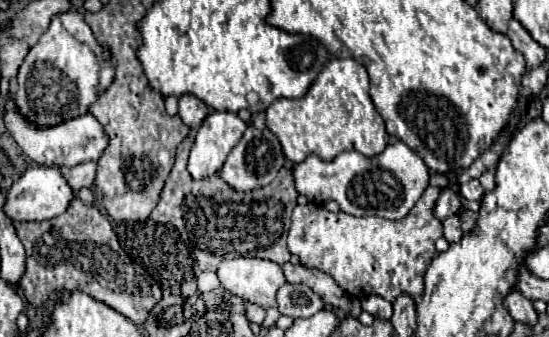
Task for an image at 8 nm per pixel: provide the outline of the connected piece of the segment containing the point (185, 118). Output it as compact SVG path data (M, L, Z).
M184 94L184 96L180 96L178 114L186 126L194 128L194 126L200 126L202 120L208 116L208 106L202 100L198 100L196 96Z

